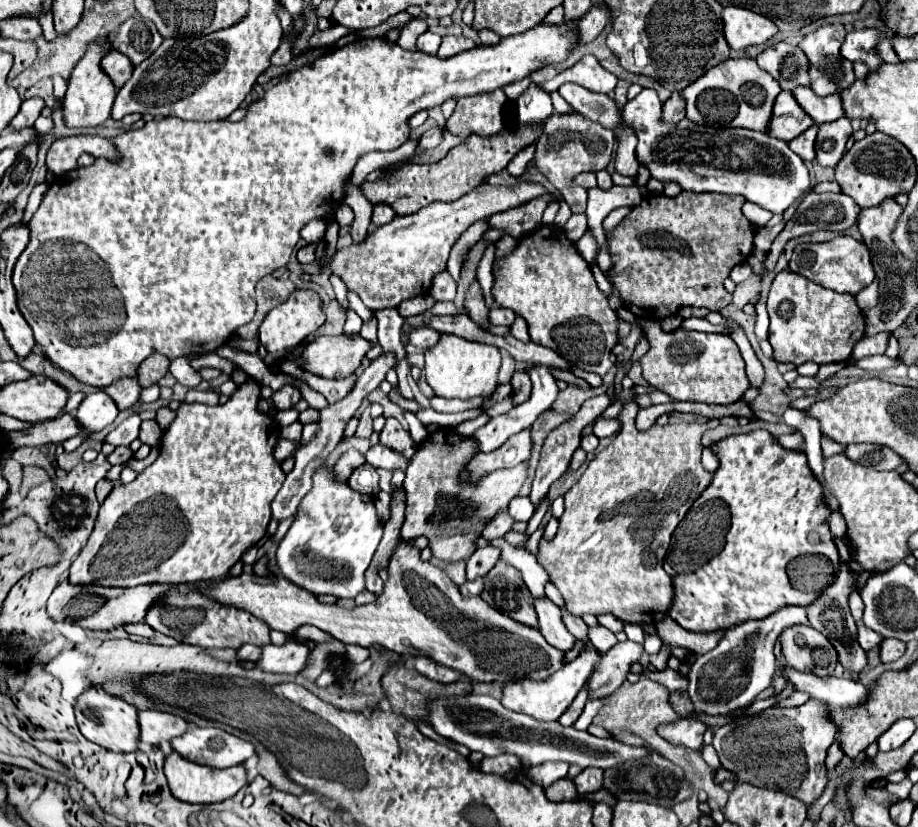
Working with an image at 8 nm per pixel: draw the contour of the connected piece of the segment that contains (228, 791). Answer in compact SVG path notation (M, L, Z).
M172 751L166 759L164 759L164 775L168 779L170 791L176 799L186 801L186 803L216 803L216 801L224 801L232 795L236 795L246 783L246 765L234 765L234 767L226 767L226 769L216 769L216 767L208 767L208 765L198 765L194 761L188 761L180 755L176 755L176 751Z

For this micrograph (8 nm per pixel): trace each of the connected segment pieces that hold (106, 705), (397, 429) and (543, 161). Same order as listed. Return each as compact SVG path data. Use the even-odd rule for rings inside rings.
M90 687L78 697L76 721L78 721L80 733L86 739L98 743L100 747L106 747L112 751L136 751L138 749L138 741L140 741L138 709L116 695L109 695L101 687Z
M394 417L386 419L386 425L384 425L382 433L380 433L380 443L394 449L394 451L398 451L398 453L402 453L408 459L416 453L416 447L418 447L412 441L412 437L408 435L408 431Z
M554 113L544 125L544 135L536 141L534 163L536 163L536 169L558 191L562 191L562 197L564 201L568 201L572 211L584 213L588 200L587 190L576 187L572 183L572 177L582 171L602 171L612 159L612 147L614 147L614 133L600 127L600 123L580 117L578 113L572 113L572 115Z

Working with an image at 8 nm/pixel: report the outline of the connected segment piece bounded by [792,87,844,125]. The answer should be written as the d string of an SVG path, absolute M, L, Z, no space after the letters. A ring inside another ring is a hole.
M796 87L792 89L794 99L800 103L800 107L814 119L814 123L828 123L836 121L844 115L840 95L828 95L828 97L818 97L812 93L810 87Z

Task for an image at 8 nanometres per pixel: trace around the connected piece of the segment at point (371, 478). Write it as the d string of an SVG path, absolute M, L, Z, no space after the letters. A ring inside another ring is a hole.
M364 463L364 465L360 465L360 467L352 473L352 477L348 479L348 483L350 483L352 489L356 489L356 491L360 491L360 493L378 495L378 493L380 493L378 479L380 479L380 477L378 477L376 469L374 469L372 465Z

